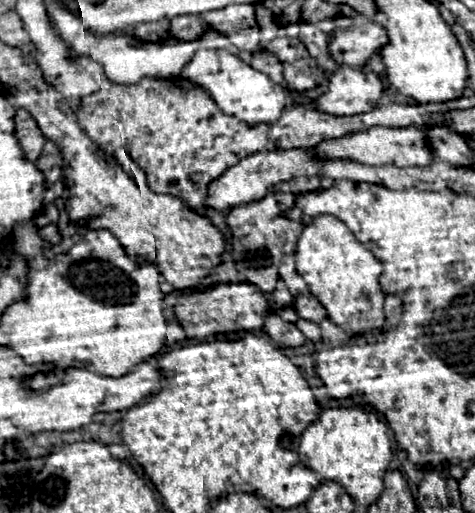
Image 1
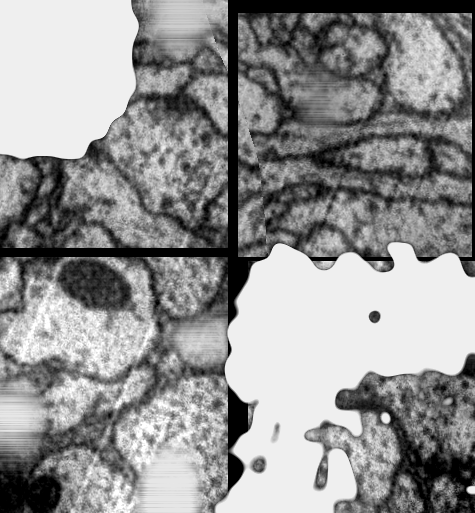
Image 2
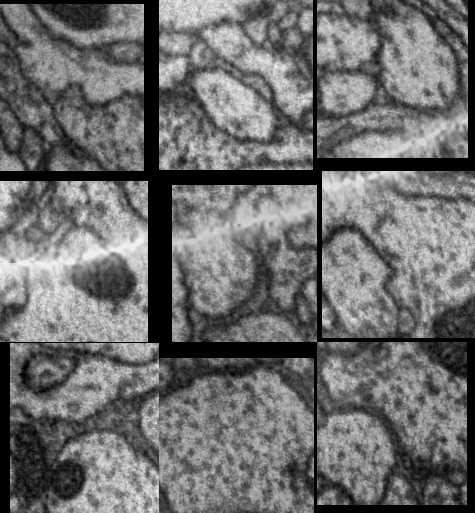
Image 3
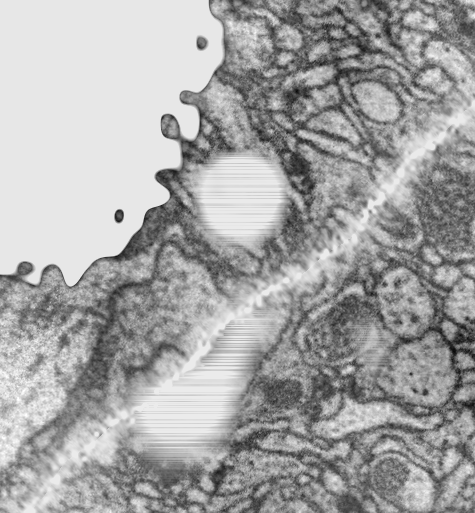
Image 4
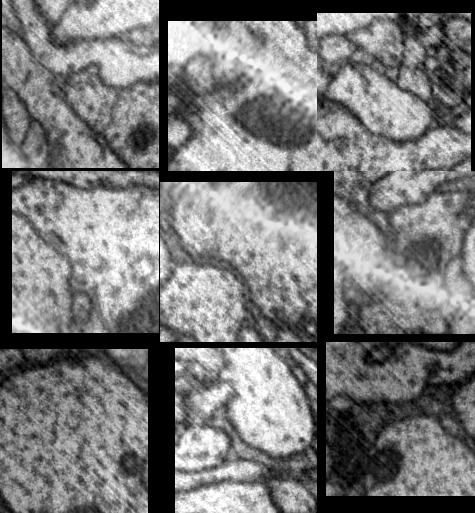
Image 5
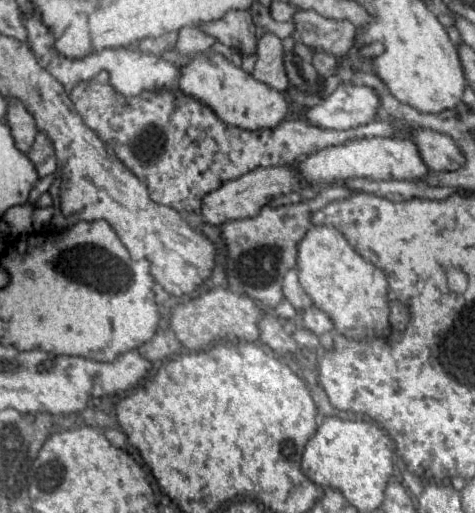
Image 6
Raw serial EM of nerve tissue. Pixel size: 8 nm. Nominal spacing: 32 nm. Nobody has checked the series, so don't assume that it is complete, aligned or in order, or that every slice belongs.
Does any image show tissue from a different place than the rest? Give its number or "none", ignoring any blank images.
4

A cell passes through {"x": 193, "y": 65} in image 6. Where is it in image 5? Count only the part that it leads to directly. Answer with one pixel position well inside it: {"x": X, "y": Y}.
{"x": 384, "y": 109}

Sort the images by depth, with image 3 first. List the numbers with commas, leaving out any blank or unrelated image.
3, 2, 1, 5, 6

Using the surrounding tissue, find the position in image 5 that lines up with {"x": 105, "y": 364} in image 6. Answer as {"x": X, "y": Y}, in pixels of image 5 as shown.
{"x": 440, "y": 352}

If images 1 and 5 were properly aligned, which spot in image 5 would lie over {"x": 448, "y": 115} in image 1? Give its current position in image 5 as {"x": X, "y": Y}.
{"x": 298, "y": 471}

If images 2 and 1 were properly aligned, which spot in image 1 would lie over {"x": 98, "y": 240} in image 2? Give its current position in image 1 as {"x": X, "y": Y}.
{"x": 107, "y": 245}

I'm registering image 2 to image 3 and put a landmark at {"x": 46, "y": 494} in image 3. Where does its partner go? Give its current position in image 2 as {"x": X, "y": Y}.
{"x": 22, "y": 511}

